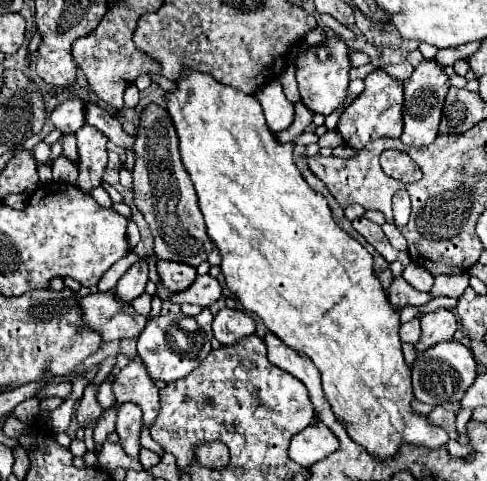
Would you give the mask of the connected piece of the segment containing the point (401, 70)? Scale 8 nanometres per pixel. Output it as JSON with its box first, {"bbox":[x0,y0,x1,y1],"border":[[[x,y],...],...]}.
{"bbox":[383,61,413,81],"border":[[[403,61],[403,63],[397,63],[397,65],[385,65],[383,71],[387,71],[387,75],[391,75],[397,81],[405,81],[407,75],[413,73],[413,67],[411,67],[409,61]]]}

